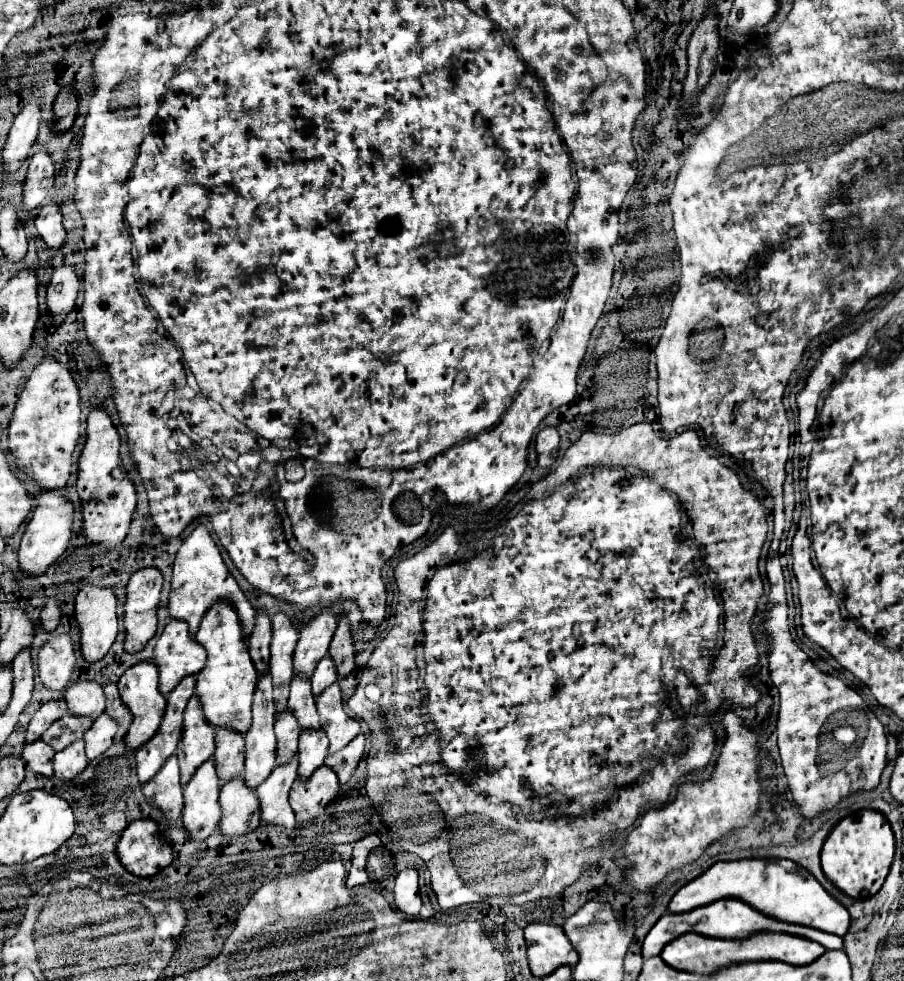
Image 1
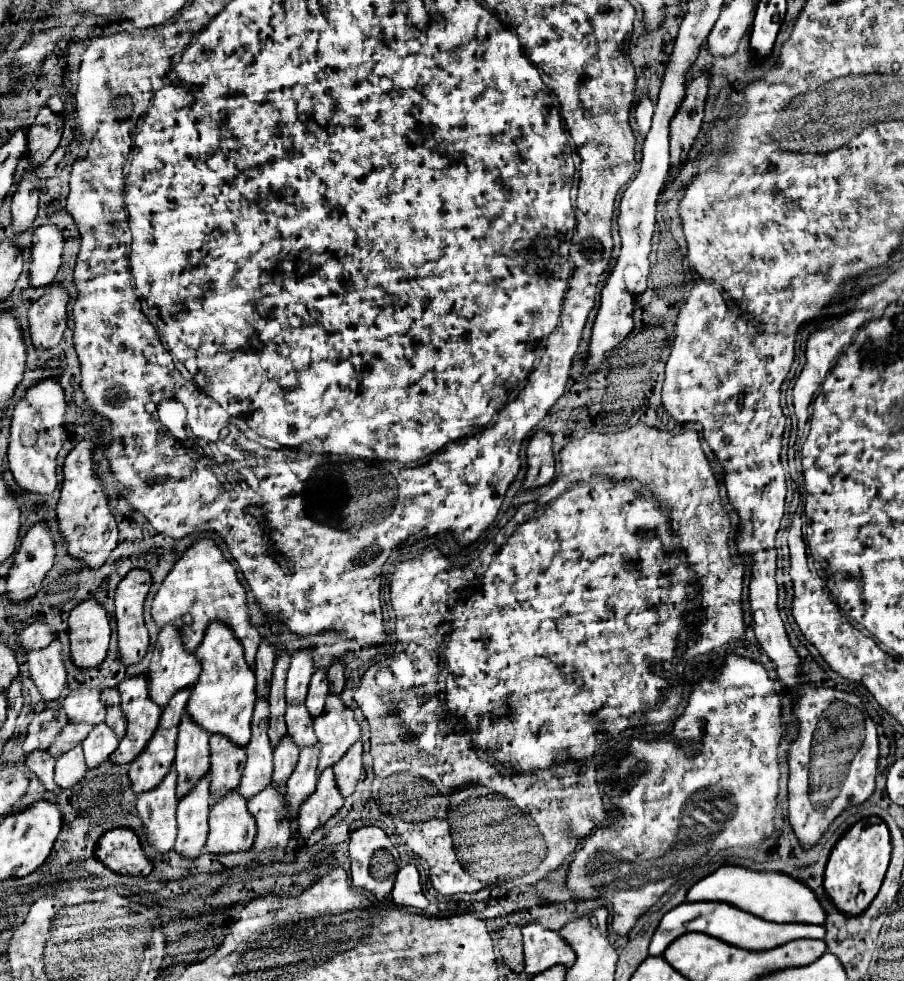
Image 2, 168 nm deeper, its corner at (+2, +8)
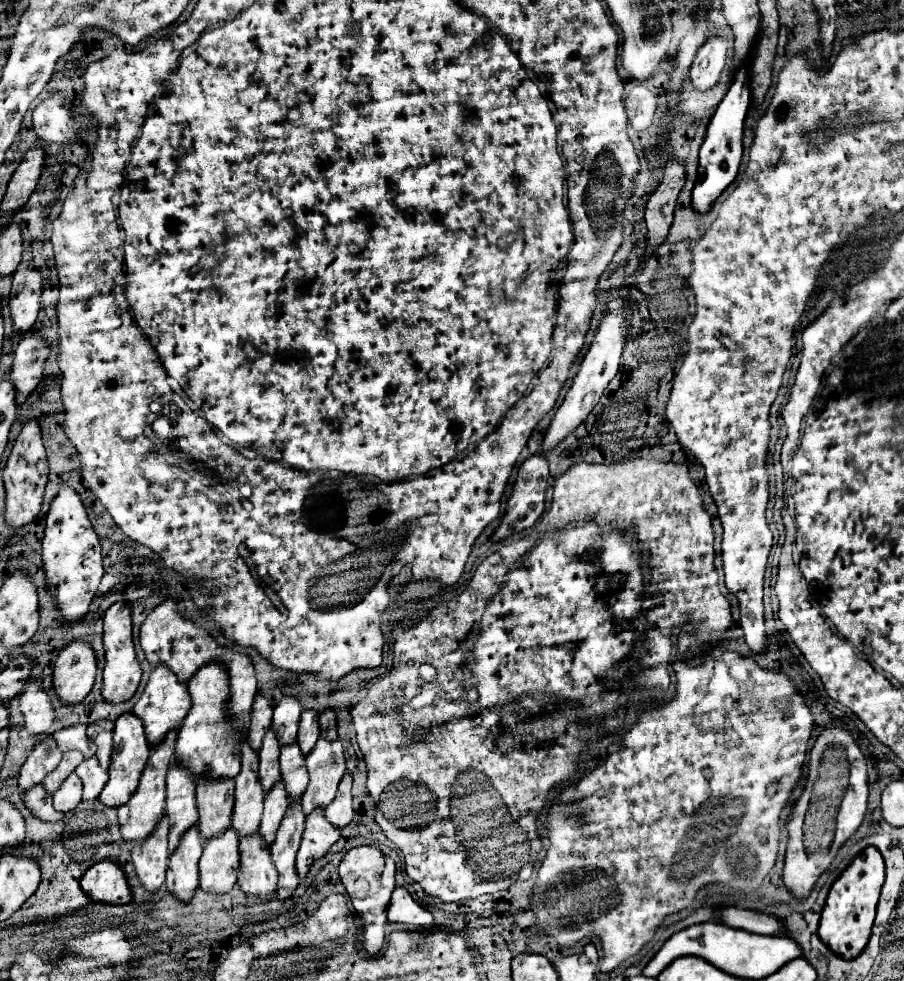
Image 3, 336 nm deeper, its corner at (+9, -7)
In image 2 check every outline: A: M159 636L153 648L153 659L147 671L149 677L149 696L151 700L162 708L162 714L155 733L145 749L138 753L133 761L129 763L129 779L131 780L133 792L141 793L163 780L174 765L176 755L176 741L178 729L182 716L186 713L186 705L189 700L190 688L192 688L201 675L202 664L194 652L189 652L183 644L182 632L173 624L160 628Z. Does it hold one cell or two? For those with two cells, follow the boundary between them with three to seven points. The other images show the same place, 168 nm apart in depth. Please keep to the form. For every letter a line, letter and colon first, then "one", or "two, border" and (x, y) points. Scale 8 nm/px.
A: two, border (189, 688), (181, 687), (163, 708)

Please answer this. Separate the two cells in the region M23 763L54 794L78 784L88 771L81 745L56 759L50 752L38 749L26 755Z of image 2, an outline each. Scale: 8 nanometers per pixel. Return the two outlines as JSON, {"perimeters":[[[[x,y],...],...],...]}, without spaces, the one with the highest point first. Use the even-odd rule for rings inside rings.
{"perimeters":[[[[78,745],[56,758],[54,780],[59,788],[71,788],[85,777],[87,771],[82,746]]],[[[42,749],[30,752],[23,763],[44,784],[45,789],[54,794],[62,792],[62,788],[59,788],[54,780],[56,759],[50,752]]]]}

